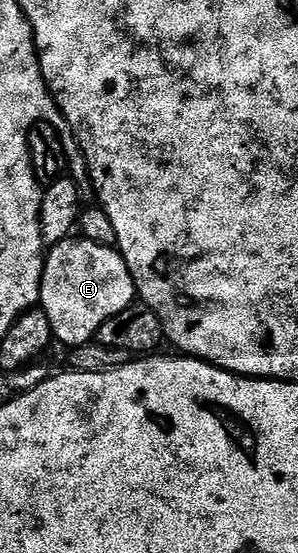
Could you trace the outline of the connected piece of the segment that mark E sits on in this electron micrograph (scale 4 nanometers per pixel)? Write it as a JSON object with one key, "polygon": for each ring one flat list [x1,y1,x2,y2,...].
{"polygon":[[74,234,67,240,61,240,58,244,48,249,45,257,45,269,41,279,41,307,51,318,51,330,59,345,66,344,66,349,78,348,81,344,90,343,96,337,98,330,115,314,127,310,138,299,137,287,133,285,133,275,116,247,91,242]]}

